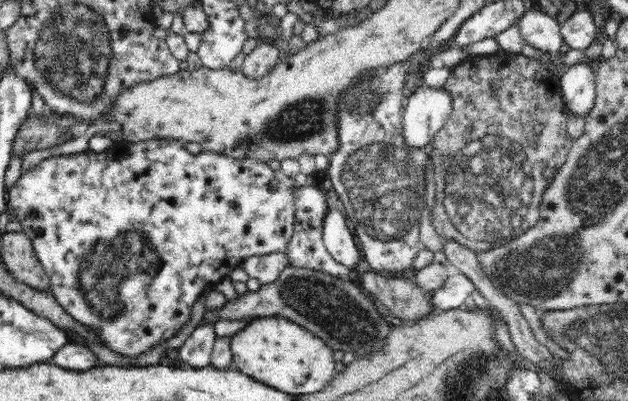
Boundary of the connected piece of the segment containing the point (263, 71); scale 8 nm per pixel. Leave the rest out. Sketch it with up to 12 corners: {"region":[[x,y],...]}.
{"region":[[263,39],[245,55],[241,71],[261,79],[277,66],[279,51]]}

